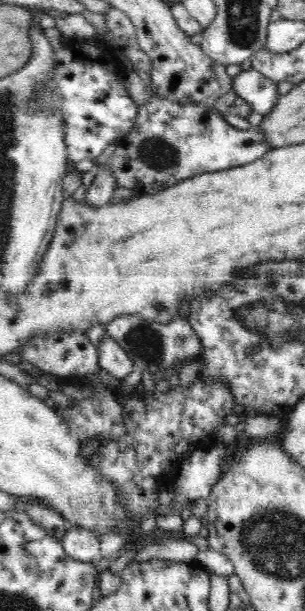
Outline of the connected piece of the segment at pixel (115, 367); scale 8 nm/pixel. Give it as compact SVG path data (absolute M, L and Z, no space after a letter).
M109 335L98 346L98 362L100 369L111 373L118 380L125 379L133 371L131 358Z

